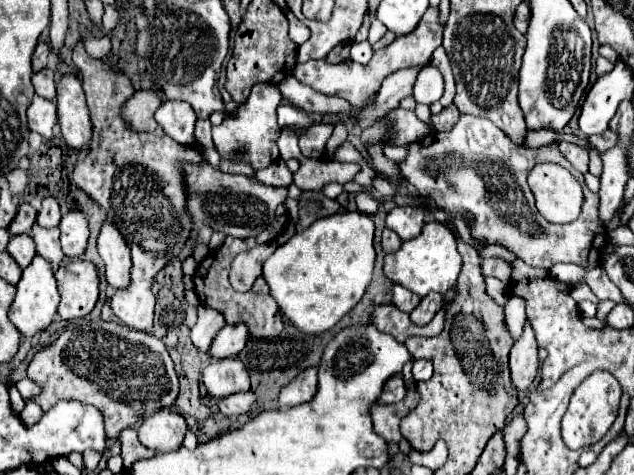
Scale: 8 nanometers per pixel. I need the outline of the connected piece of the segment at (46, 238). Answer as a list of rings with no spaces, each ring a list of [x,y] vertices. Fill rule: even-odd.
[[[38,223],[32,227],[32,239],[36,243],[36,251],[40,257],[44,257],[46,261],[52,263],[54,269],[60,267],[64,253],[60,249],[60,231],[58,227],[54,229],[44,229]]]

